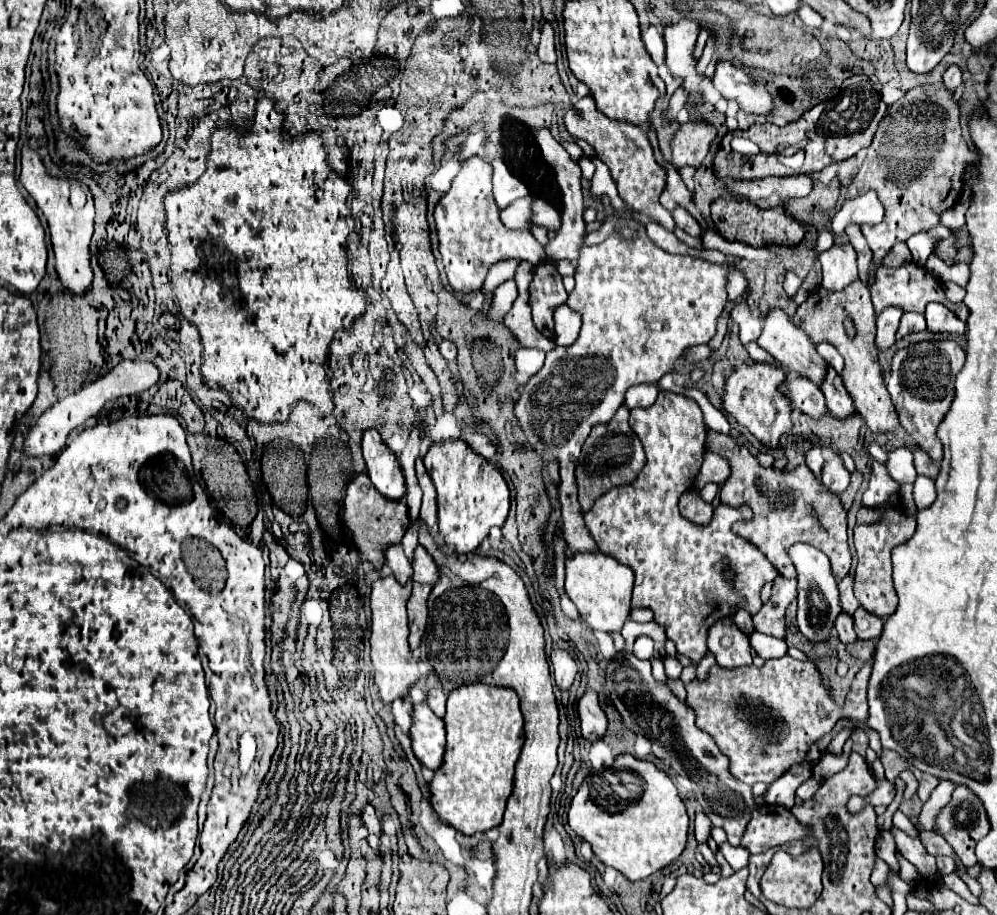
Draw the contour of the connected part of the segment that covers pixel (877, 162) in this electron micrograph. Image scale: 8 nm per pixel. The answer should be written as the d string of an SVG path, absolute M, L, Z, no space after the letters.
M944 83L918 85L918 87L910 89L902 99L898 99L894 105L890 105L886 117L882 119L882 123L880 123L880 127L878 127L878 131L876 131L876 137L874 137L872 145L866 149L866 159L864 159L864 163L862 163L862 169L858 171L858 175L852 179L852 183L850 183L850 187L848 187L848 197L850 197L850 199L856 199L856 197L860 197L860 195L864 195L864 193L868 193L868 191L876 191L880 203L884 205L884 211L886 211L886 213L884 213L882 223L878 223L878 225L860 225L860 229L862 229L862 233L864 233L864 237L866 237L870 249L874 251L874 259L882 259L898 241L906 241L906 239L910 239L910 237L916 235L916 233L924 233L924 231L930 231L930 229L938 227L938 225L940 225L940 215L956 205L956 199L958 199L958 195L962 193L962 187L964 187L962 181L964 181L966 167L972 165L972 163L978 163L978 151L970 149L968 143L966 143L966 139L962 137L962 129L960 129L960 103L958 103L958 99L954 97L954 93L944 87Z

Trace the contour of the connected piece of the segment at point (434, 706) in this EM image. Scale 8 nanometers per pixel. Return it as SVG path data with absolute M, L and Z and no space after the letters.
M438 685L438 687L432 687L432 689L428 689L428 705L430 705L430 709L438 715L438 717L442 717L444 715L444 707L446 707L446 695L444 695L444 691L442 691L442 687Z

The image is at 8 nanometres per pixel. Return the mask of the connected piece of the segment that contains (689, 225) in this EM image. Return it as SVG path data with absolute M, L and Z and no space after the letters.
M678 207L678 209L672 211L672 215L674 215L676 225L678 225L680 229L684 229L688 235L692 235L692 237L700 237L700 235L702 235L702 227L700 227L700 223L698 223L686 209Z

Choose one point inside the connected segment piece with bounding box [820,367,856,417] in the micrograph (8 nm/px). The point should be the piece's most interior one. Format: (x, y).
(838, 401)

